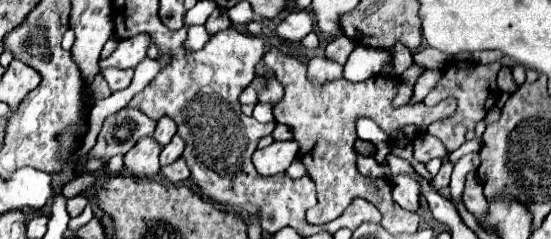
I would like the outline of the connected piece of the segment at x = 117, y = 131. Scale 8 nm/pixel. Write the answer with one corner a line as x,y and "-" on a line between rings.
122,108
104,120
98,140
88,152
88,158
100,158
108,162
112,156
126,154
140,138
152,136
154,128
156,120
148,118
136,108

